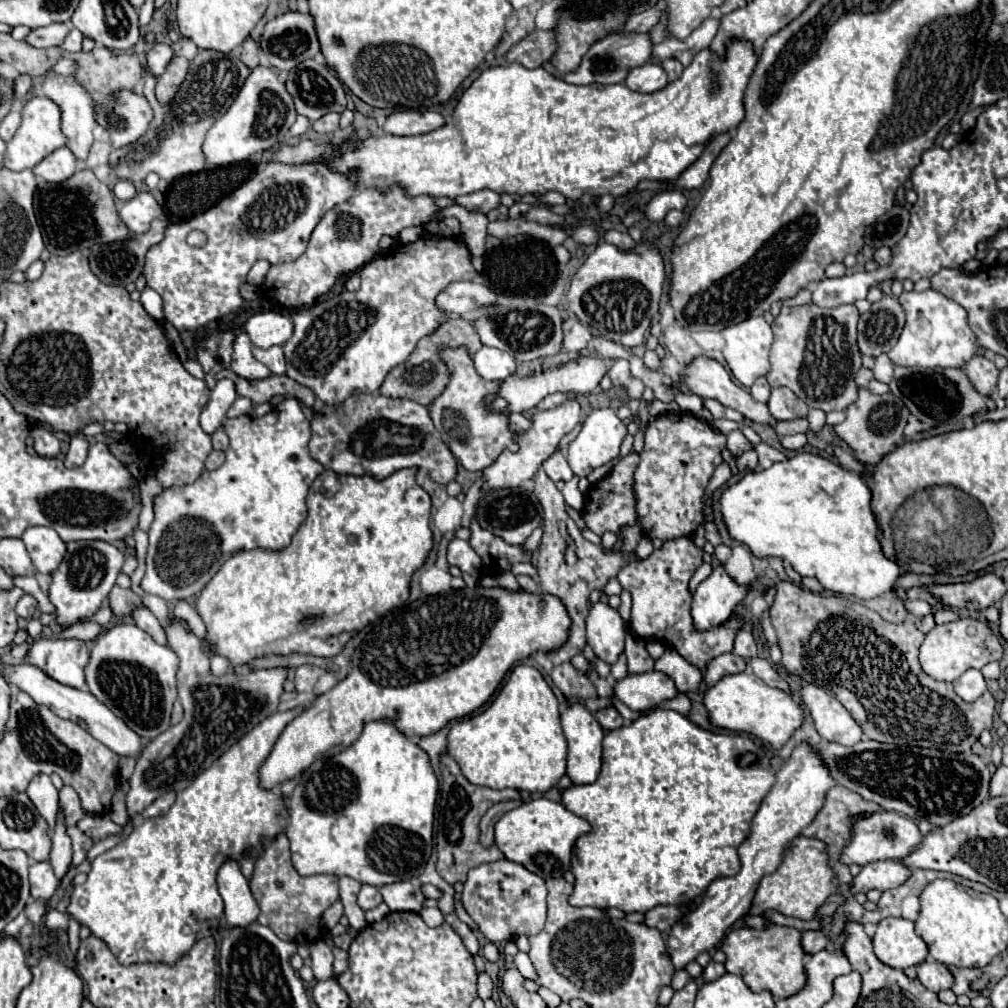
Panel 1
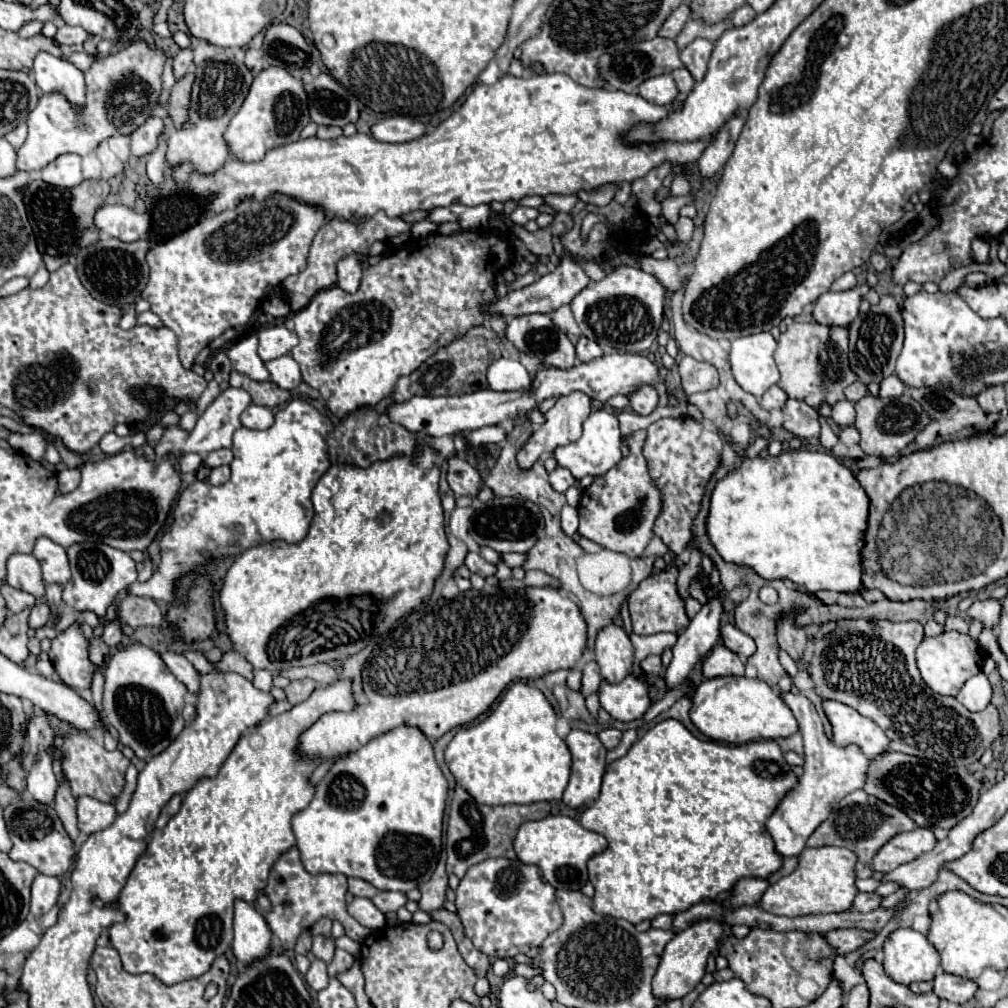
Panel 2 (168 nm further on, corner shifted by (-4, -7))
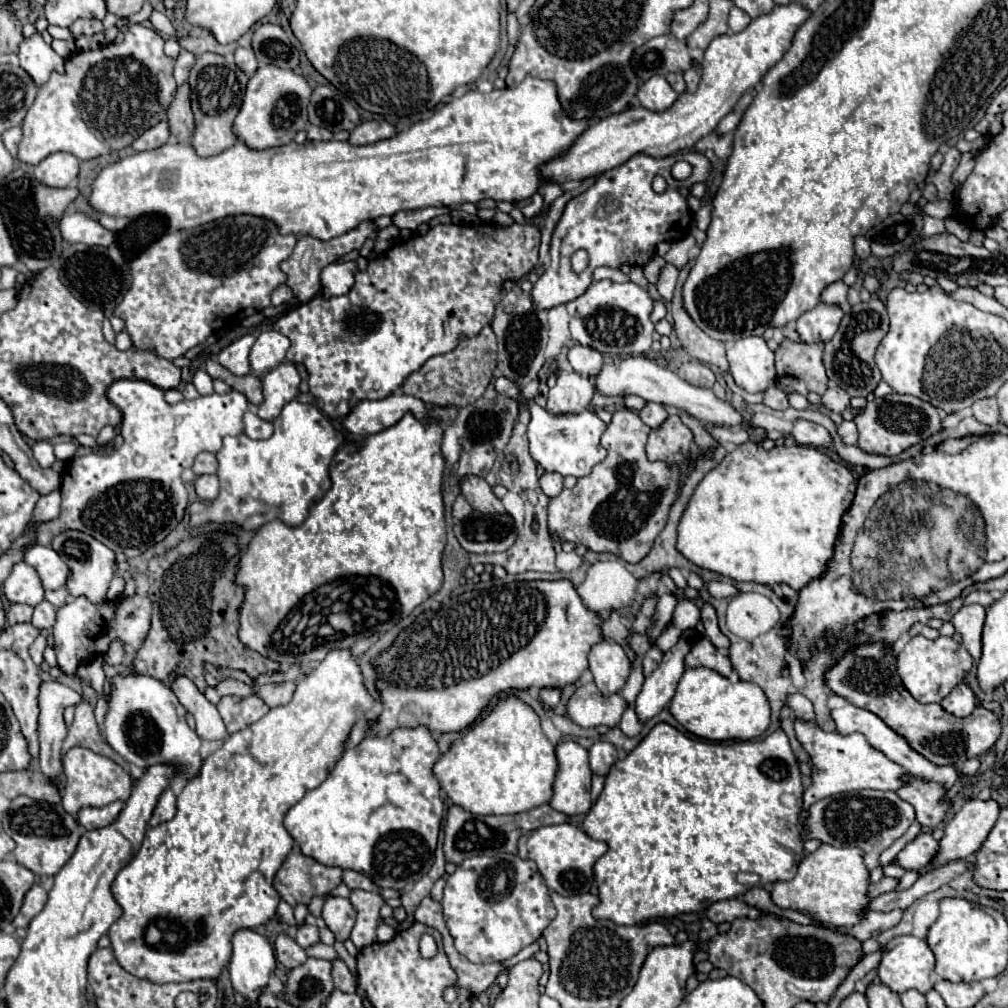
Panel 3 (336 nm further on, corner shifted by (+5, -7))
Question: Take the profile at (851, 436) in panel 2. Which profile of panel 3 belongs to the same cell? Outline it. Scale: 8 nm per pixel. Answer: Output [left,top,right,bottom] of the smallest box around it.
[837,421,857,445]

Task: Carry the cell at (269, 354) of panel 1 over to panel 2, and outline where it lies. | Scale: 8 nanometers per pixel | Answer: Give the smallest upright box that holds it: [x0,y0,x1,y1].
[266,355,302,391]

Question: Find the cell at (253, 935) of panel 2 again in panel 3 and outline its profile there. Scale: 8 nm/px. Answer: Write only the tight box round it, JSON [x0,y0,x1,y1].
[229,929,275,997]

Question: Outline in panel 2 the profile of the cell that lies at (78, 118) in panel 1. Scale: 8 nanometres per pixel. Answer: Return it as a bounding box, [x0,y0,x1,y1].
[32,51,86,105]

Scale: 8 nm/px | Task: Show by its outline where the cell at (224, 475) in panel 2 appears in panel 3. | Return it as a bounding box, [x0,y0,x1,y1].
[195,475,219,501]

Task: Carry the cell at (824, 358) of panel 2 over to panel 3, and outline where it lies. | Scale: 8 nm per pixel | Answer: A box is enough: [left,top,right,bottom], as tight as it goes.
[775,339,829,395]

